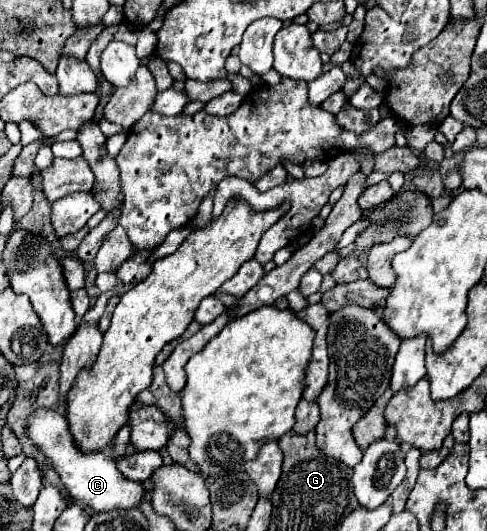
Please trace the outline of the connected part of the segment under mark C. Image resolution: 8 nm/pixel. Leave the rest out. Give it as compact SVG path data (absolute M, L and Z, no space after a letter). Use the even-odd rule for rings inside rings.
M37 409L29 417L29 437L33 443L39 445L39 449L47 455L53 469L59 473L65 489L75 501L85 503L95 513L101 511L119 511L119 509L135 509L141 505L141 501L147 497L147 491L141 483L129 481L119 469L113 457L107 457L103 451L83 453L69 431L69 423L63 415L59 415L53 409Z

